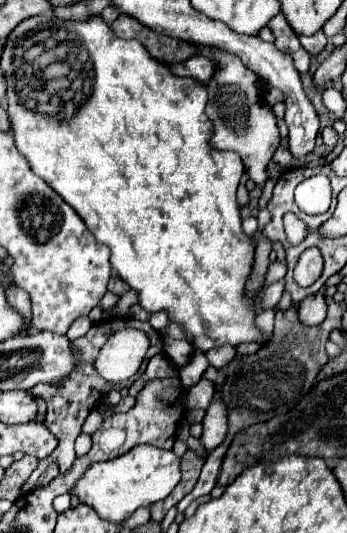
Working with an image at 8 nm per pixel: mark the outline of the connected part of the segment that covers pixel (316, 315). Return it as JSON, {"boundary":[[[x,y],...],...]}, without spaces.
{"boundary":[[[324,290],[306,296],[298,304],[298,318],[306,326],[318,326],[318,324],[322,324],[322,320],[326,318],[326,298],[324,298]]]}

